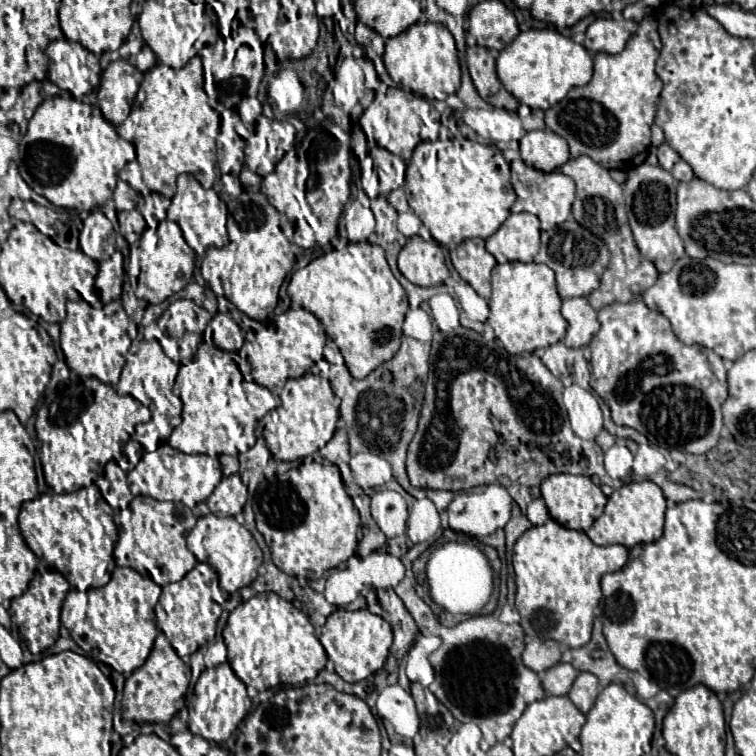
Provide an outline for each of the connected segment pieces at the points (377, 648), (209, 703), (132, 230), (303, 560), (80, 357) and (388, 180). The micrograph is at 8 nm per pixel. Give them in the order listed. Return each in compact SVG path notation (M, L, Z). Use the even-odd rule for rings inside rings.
M336 609L320 631L320 643L326 649L328 659L336 665L336 673L344 681L356 683L382 669L392 645L392 629L382 617L370 613L368 609Z
M222 663L218 667L204 669L196 687L192 699L188 702L189 720L188 728L194 735L200 735L208 741L220 743L226 741L238 723L246 717L250 711L250 697L246 693L246 685L236 677L232 667L228 663Z
M137 209L118 213L119 231L129 244L136 242L146 228L146 222Z
M304 458L300 467L290 469L286 473L278 473L276 481L264 481L254 497L254 517L256 517L256 527L264 535L266 545L272 551L272 561L274 565L284 571L286 575L292 577L304 577L304 579L320 579L328 569L338 567L340 563L348 561L348 557L354 555L356 545L358 545L358 529L360 529L360 515L348 497L340 469L332 463L320 463Z
M119 300L103 305L100 309L90 307L86 301L68 301L66 311L68 315L60 325L60 347L66 357L66 365L81 378L96 377L102 383L116 385L116 381L120 379L120 371L124 367L124 355L128 353L133 340L138 336L138 326L128 317Z
M370 145L370 155L374 159L374 169L379 177L379 191L382 195L388 195L390 191L398 189L404 183L404 171L406 163L396 157L394 153L388 153L386 149L378 145Z

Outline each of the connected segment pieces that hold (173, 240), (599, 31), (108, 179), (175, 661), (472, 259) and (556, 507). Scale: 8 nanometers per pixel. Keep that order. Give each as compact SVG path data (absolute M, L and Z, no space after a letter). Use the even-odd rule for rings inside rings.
M162 220L157 227L157 235L156 255L142 255L144 285L146 285L146 289L152 291L150 293L152 297L148 297L150 303L162 303L170 295L174 295L182 287L186 287L192 281L196 259L196 253L188 247L188 243L182 237L180 227L174 221Z
M600 17L596 19L588 29L586 29L586 41L584 47L594 55L598 51L604 53L620 53L632 33L636 31L638 23L636 21L614 21Z
M52 97L46 99L28 121L28 131L20 141L20 175L22 179L52 205L76 211L90 211L112 199L112 191L118 181L118 171L136 158L133 144L116 133L116 127L106 121L96 105L86 105L76 99Z
M158 633L152 653L146 663L136 669L125 681L122 697L122 717L126 721L142 723L168 723L182 707L190 683L190 667L176 655L164 633Z
M466 239L450 249L452 265L458 275L484 299L490 299L490 273L496 259L486 251L484 239Z
M552 475L546 477L542 481L542 499L546 501L548 513L554 521L558 521L560 525L568 527L568 529L578 529L578 531L588 531L590 525L594 523L594 519L600 517L600 513L604 511L604 505L608 501L608 497L602 493L602 489L598 485L592 483L590 477L584 475Z

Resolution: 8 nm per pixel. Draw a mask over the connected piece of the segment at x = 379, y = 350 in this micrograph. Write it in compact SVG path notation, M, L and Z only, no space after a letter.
M348 243L348 247L332 250L330 255L322 255L312 263L308 263L304 269L294 271L288 285L288 295L291 299L289 309L306 309L320 319L326 335L338 345L340 353L344 355L346 367L350 369L354 379L364 379L376 367L390 361L400 349L402 323L404 323L404 313L408 311L408 299L402 285L392 275L386 263L384 249L372 243Z

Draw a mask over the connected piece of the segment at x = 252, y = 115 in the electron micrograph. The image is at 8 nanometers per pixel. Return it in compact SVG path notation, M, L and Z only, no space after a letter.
M246 97L246 99L242 99L242 103L238 107L238 113L240 113L244 123L254 123L256 117L262 113L262 105L258 103L256 97Z

